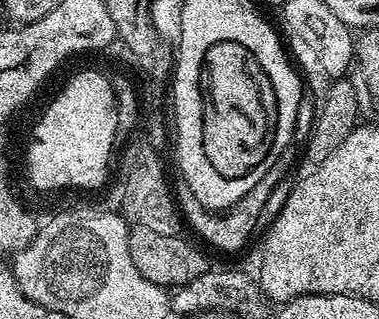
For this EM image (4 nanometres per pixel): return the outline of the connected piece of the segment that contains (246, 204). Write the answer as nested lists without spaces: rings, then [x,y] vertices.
[[[288,148],[280,155],[280,159],[276,159],[276,163],[272,163],[272,167],[268,167],[268,171],[264,174],[264,179],[260,179],[260,183],[256,183],[256,187],[252,187],[252,191],[248,191],[248,195],[244,195],[244,199],[240,199],[230,209],[215,211],[205,209],[200,203],[200,199],[196,199],[196,195],[192,195],[192,187],[188,187],[188,183],[184,180],[177,182],[173,186],[174,203],[177,205],[177,211],[181,214],[181,220],[195,233],[193,236],[197,238],[203,246],[211,245],[214,249],[219,249],[222,253],[238,253],[250,241],[250,236],[254,233],[254,228],[258,225],[258,220],[262,217],[262,212],[266,209],[266,204],[270,201],[270,196],[278,189],[278,184],[286,177],[286,172],[290,169],[290,164],[294,161],[293,148]]]

